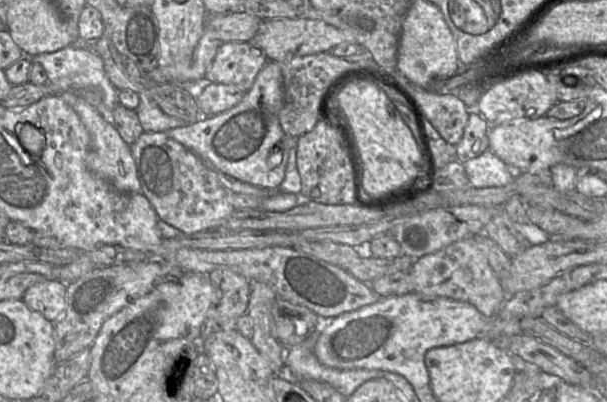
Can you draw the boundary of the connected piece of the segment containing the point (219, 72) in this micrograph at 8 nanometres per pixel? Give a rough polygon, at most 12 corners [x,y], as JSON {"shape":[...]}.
{"shape":[[226,42],[205,83],[252,86],[268,59],[252,42]]}

